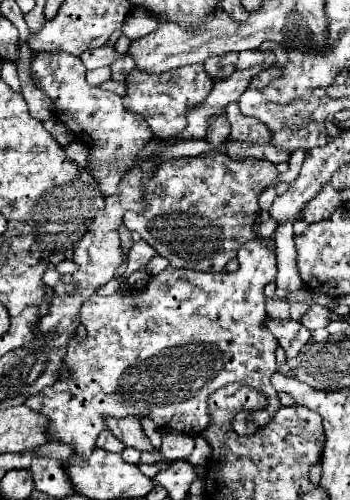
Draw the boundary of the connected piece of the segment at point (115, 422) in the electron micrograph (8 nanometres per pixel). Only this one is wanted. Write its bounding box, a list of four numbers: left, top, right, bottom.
[105,416,155,452]

